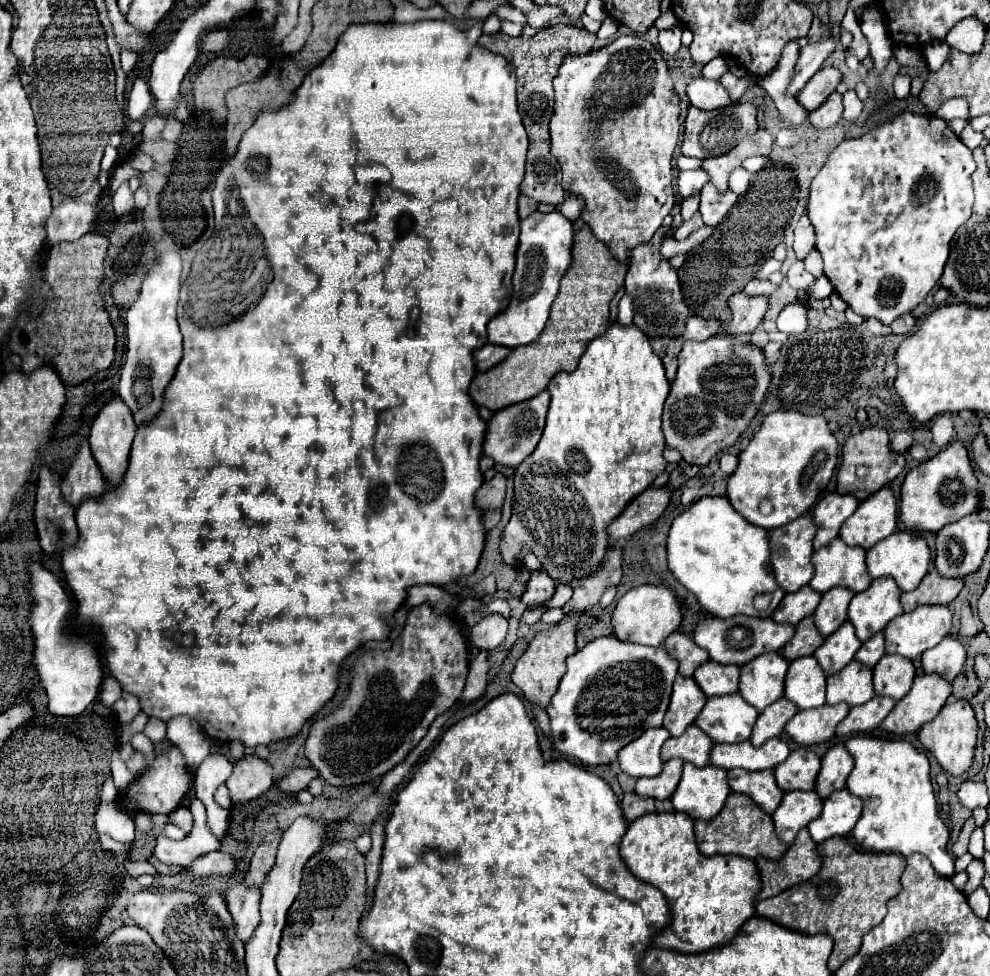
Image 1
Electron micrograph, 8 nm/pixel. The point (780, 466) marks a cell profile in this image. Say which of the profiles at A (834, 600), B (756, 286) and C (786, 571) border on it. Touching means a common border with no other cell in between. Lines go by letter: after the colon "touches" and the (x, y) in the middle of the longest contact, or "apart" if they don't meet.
A: apart
B: apart
C: touches (790, 521)

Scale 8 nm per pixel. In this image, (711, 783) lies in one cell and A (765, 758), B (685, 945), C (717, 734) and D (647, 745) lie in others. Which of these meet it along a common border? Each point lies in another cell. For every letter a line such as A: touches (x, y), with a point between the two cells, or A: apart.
A: touches (717, 766)
B: touches (685, 813)
C: apart
D: apart

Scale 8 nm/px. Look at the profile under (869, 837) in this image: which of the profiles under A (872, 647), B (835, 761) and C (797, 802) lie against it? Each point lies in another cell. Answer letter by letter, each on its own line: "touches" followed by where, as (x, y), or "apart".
A: apart
B: touches (852, 760)
C: apart

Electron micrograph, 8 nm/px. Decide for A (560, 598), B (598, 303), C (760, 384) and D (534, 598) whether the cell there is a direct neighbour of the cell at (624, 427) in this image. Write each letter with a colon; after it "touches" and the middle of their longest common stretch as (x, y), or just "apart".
A: touches (562, 581)
B: touches (579, 358)
C: touches (662, 415)
D: touches (549, 574)

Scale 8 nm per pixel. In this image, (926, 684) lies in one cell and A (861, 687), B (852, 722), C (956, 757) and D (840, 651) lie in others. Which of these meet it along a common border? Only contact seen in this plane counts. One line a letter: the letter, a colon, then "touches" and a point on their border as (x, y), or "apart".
A: apart
B: touches (887, 714)
C: touches (934, 717)
D: apart

